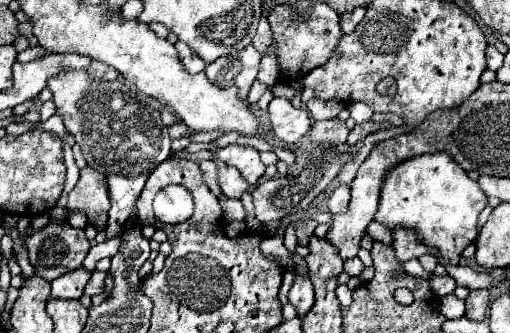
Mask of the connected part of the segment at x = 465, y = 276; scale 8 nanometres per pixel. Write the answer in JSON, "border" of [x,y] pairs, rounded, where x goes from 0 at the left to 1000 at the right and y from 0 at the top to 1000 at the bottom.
{"border":[[[859,775],[859,787],[878,799],[878,805],[875,805],[878,823],[894,841],[898,859],[910,859],[910,865],[922,865],[922,871],[937,871],[937,865],[957,865],[957,859],[965,853],[965,835],[961,835],[957,823],[933,817],[933,811],[925,811],[922,799],[906,799],[906,793],[882,799],[878,787],[867,787],[867,775]]]}

